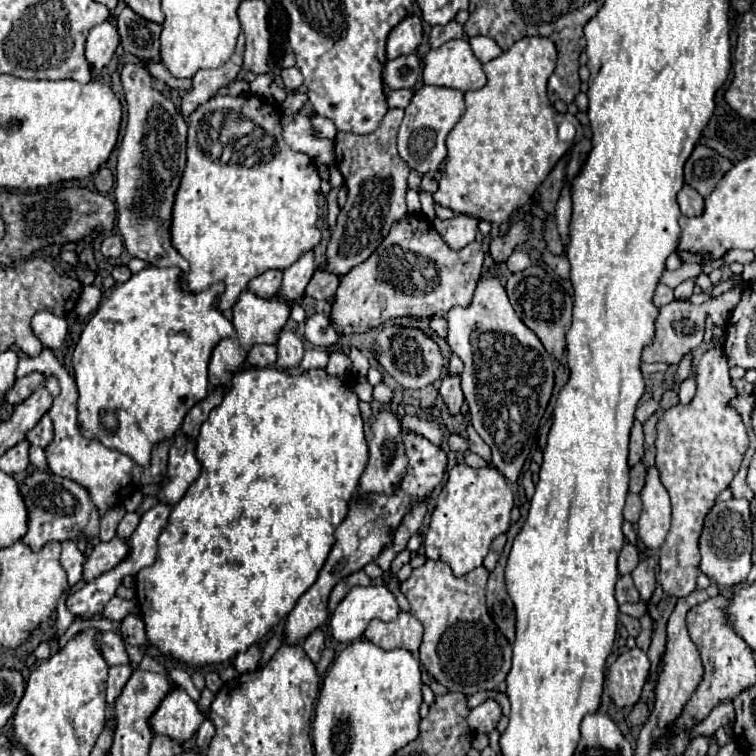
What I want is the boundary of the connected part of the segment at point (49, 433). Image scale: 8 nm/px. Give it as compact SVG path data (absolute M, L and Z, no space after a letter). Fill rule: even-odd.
M43 415L41 421L27 433L27 441L41 449L45 449L53 441L53 425L51 425L49 415Z

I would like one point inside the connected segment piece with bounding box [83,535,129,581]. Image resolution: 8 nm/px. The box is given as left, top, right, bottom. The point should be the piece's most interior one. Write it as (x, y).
(105, 556)

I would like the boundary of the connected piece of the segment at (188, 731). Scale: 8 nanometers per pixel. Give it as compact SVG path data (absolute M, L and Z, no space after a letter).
M177 689L169 691L169 695L159 703L155 713L149 717L149 727L155 735L167 735L183 745L197 733L203 721L205 715L199 711L195 701Z

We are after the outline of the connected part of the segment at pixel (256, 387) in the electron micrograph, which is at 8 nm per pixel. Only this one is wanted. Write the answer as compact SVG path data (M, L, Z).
M243 369L237 371L231 379L231 387L223 397L223 403L209 413L209 419L201 425L197 437L197 457L201 461L201 475L189 485L183 499L173 507L169 525L159 535L157 559L151 567L145 567L137 573L135 597L145 621L147 643L159 649L165 657L179 661L187 667L205 667L205 665L223 665L237 657L237 653L247 651L253 643L261 641L281 619L289 615L297 599L317 581L317 575L335 543L335 529L347 515L349 501L357 493L359 477L365 471L369 451L363 435L363 419L359 413L359 399L351 387L349 379L329 377L323 369L311 369L299 377L293 377L281 369Z

